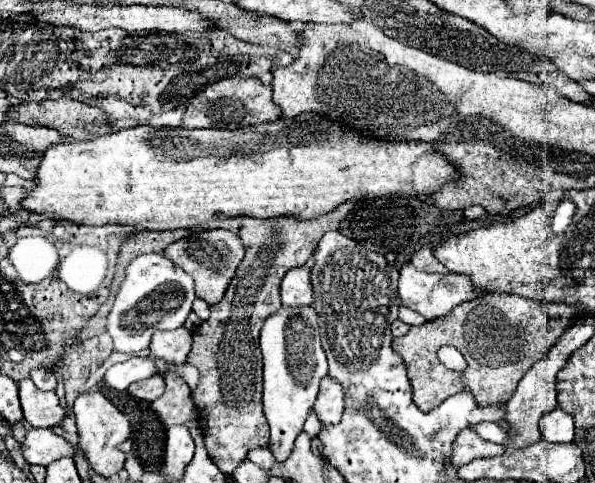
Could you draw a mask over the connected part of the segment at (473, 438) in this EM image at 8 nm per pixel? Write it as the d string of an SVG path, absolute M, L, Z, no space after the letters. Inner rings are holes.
M463 429L455 443L453 443L453 455L451 461L455 467L463 467L467 463L471 463L473 459L483 459L483 457L497 457L503 455L505 447L497 445L497 443L489 443L485 439L481 439L475 431L471 429Z

